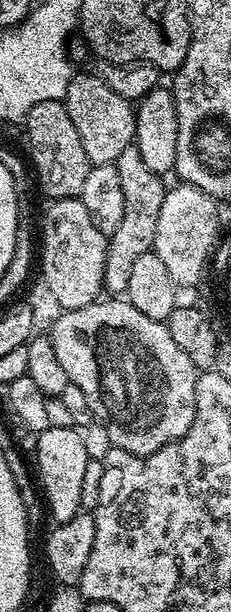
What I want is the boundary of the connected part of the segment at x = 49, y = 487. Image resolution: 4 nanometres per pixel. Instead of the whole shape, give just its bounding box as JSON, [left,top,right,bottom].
[34,427,88,523]

